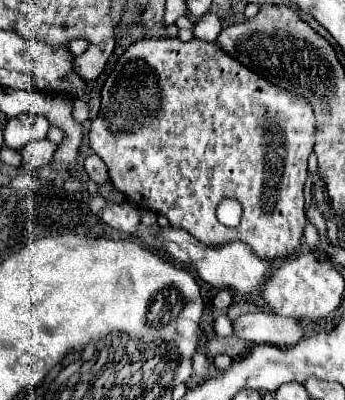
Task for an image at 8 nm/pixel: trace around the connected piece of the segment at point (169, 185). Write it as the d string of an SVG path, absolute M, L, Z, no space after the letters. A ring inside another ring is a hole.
M140 39L140 41L132 43L118 57L114 71L108 75L108 79L102 87L100 113L92 121L88 137L90 137L90 147L94 149L94 153L106 163L110 181L114 183L114 187L120 193L124 193L128 197L128 201L132 201L136 207L144 207L154 213L162 213L164 217L168 217L170 225L186 229L188 233L192 233L192 237L196 237L198 241L202 241L206 245L224 245L230 241L242 241L258 257L278 259L278 257L290 257L300 249L304 223L306 223L302 191L304 191L304 181L308 175L308 157L310 157L312 145L314 145L314 129L316 129L314 111L312 111L312 105L304 97L290 93L278 85L272 85L258 73L246 69L242 63L234 61L232 57L226 57L226 53L222 53L222 49L218 49L214 43L206 43L200 39L192 39L190 43L184 43L180 39ZM228 197L234 197L242 203L244 213L242 213L242 221L238 227L224 227L216 219L216 205Z

